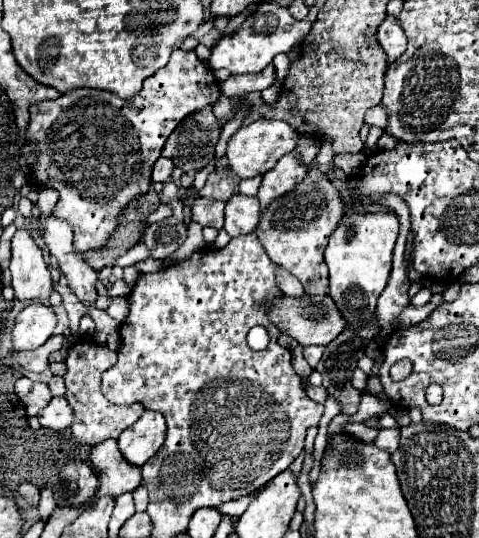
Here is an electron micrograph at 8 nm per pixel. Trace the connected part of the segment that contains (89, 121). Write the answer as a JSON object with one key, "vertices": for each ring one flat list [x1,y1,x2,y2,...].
{"vertices":[[173,51,165,67,155,75,145,79,143,89,129,97,121,99,115,93,99,89,75,89,67,95,61,95,55,101,43,101,29,107,29,141,37,145,39,165,35,165,31,177,27,179,33,187,53,187,59,191,59,203,55,205,55,215,67,219,73,225,75,249,85,253,95,247,103,247,115,231,115,219,131,199,145,195,151,187,151,167,155,159,161,157,161,149,173,129,191,113,201,111,207,105,213,105,221,97,219,81,213,75,213,69,197,57,195,51]]}

